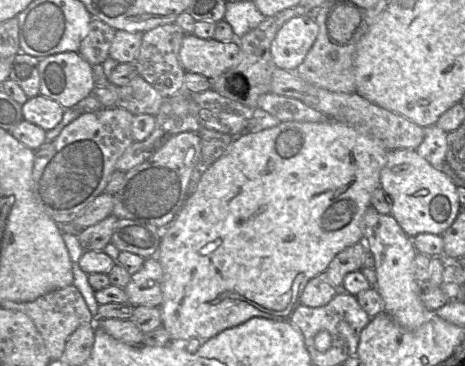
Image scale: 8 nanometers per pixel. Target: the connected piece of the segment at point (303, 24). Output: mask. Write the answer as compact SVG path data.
M297 16L279 29L271 43L271 55L278 68L295 71L303 62L319 33L312 16Z

